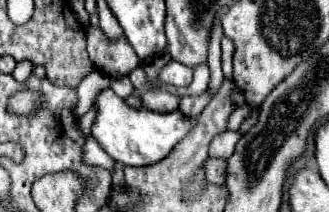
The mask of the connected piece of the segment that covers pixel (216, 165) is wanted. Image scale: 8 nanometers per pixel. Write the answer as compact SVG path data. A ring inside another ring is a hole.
M206 158L204 162L204 172L206 172L206 180L212 184L224 184L224 160L220 158Z

